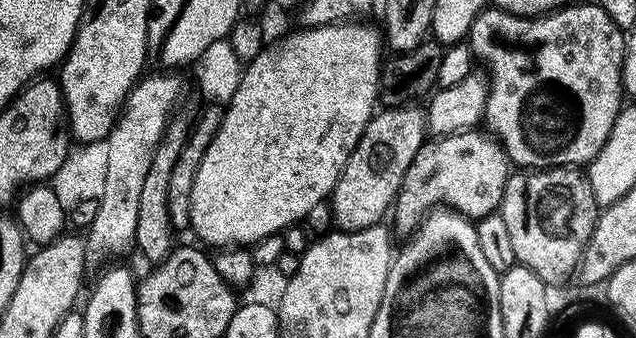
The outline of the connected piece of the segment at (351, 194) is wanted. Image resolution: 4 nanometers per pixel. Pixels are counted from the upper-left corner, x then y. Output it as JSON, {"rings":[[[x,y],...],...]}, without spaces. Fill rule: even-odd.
{"rings":[[[385,107],[374,112],[373,118],[369,120],[359,139],[359,143],[351,151],[341,172],[341,177],[337,180],[337,186],[331,194],[333,221],[337,224],[334,226],[340,232],[354,233],[355,231],[363,231],[372,225],[380,225],[392,210],[397,200],[397,192],[403,183],[403,175],[407,175],[407,167],[411,167],[411,159],[415,159],[419,147],[427,140],[426,114],[421,109],[419,111],[409,108],[413,107]]]}

